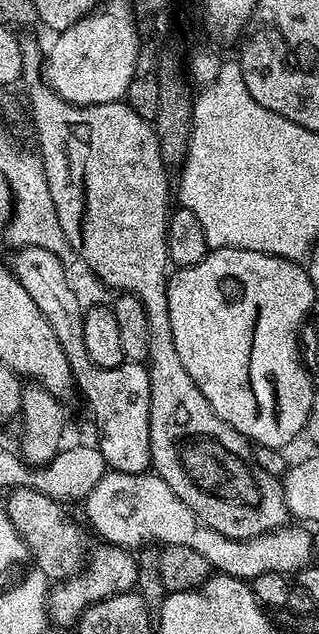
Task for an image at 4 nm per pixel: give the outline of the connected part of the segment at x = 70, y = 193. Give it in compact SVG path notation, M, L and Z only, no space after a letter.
M24 41L21 42L20 49L22 53L20 78L22 87L28 90L28 107L32 110L32 123L36 126L36 143L40 146L38 156L41 162L44 163L46 181L49 182L51 200L54 201L55 212L58 213L58 222L66 235L67 241L75 251L75 258L80 263L81 261L84 262L106 286L113 287L116 293L133 295L143 303L146 309L146 321L150 329L150 353L146 360L146 366L150 377L151 470L160 475L162 481L166 481L166 485L170 485L170 489L174 489L174 493L178 493L178 497L182 497L182 501L186 501L188 508L194 512L201 523L226 537L249 539L250 537L258 537L267 531L276 531L285 526L290 519L281 480L275 475L266 473L266 469L262 469L262 465L258 465L258 461L252 455L253 444L245 436L238 434L229 423L222 421L222 417L218 417L218 413L214 413L210 401L206 401L206 397L202 397L198 385L194 385L190 373L186 373L186 365L182 365L182 357L178 357L178 349L174 349L174 333L170 329L170 309L168 308L168 280L170 278L170 260L168 258L168 217L170 214L170 206L168 207L168 175L170 175L170 171L169 168L164 166L162 156L159 153L159 139L156 136L153 124L147 119L138 117L138 113L134 113L134 109L130 109L127 102L124 101L90 105L89 107L76 107L72 103L67 103L65 99L58 97L58 93L54 93L54 89L50 89L44 81L42 47L40 51L38 44Z

